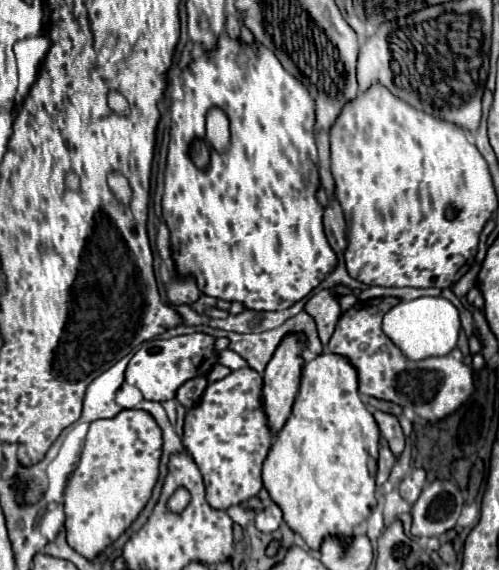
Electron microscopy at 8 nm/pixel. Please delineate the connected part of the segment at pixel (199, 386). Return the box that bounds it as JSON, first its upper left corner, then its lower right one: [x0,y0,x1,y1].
[175,377,207,407]

